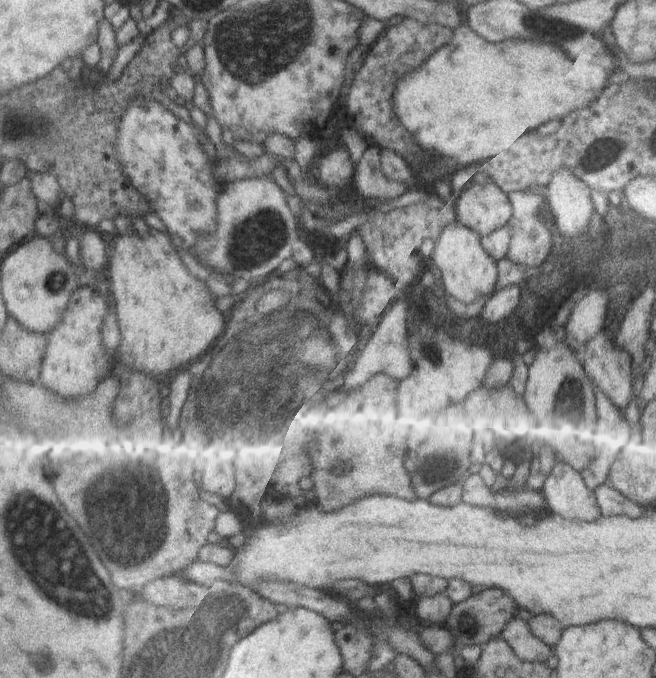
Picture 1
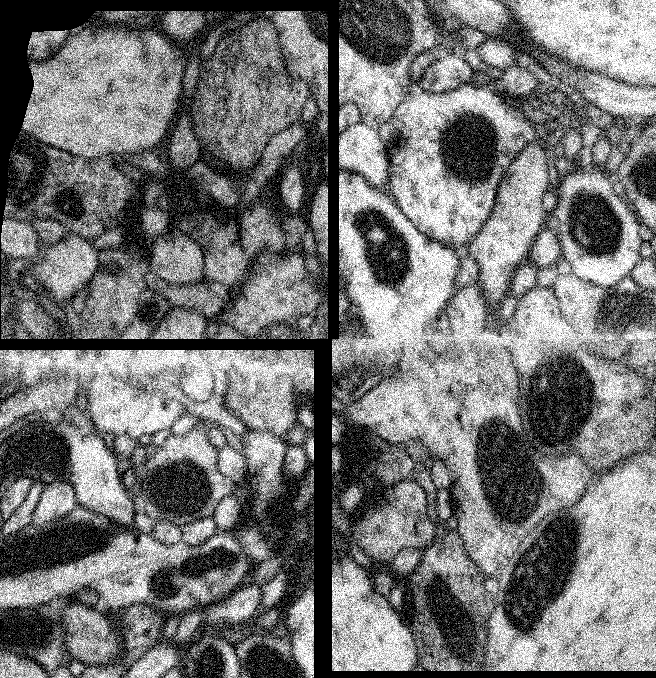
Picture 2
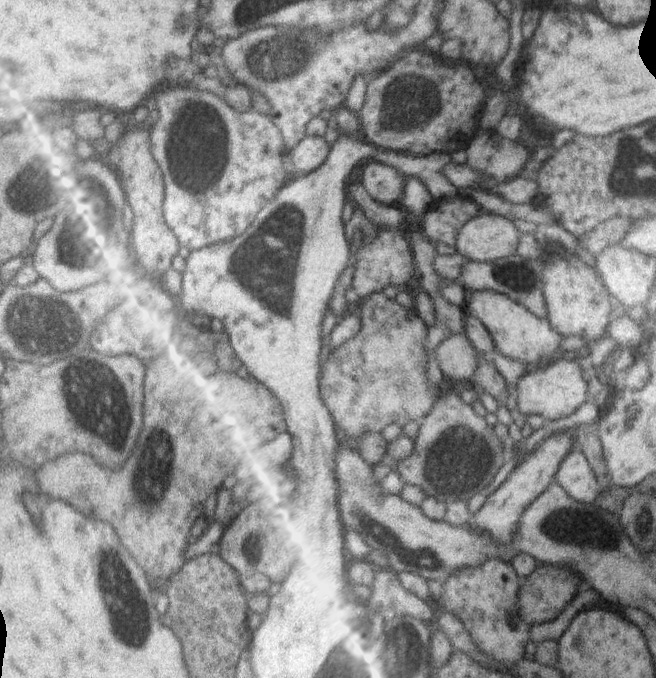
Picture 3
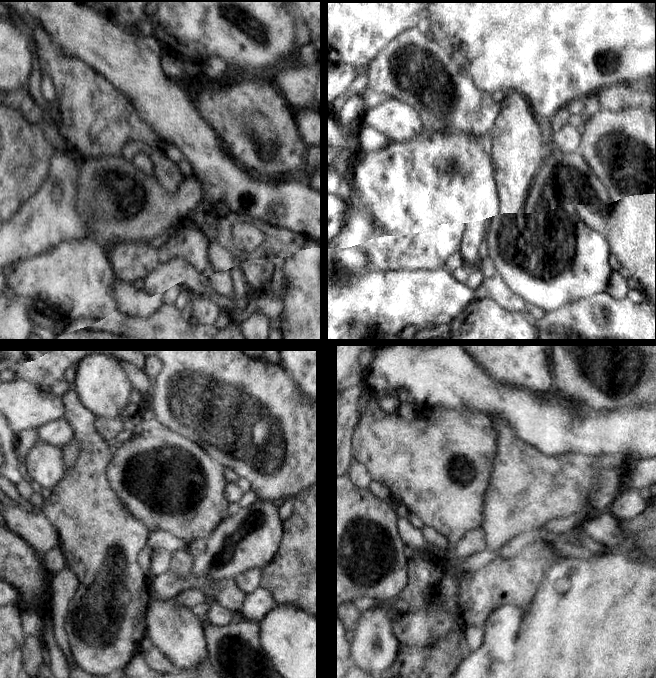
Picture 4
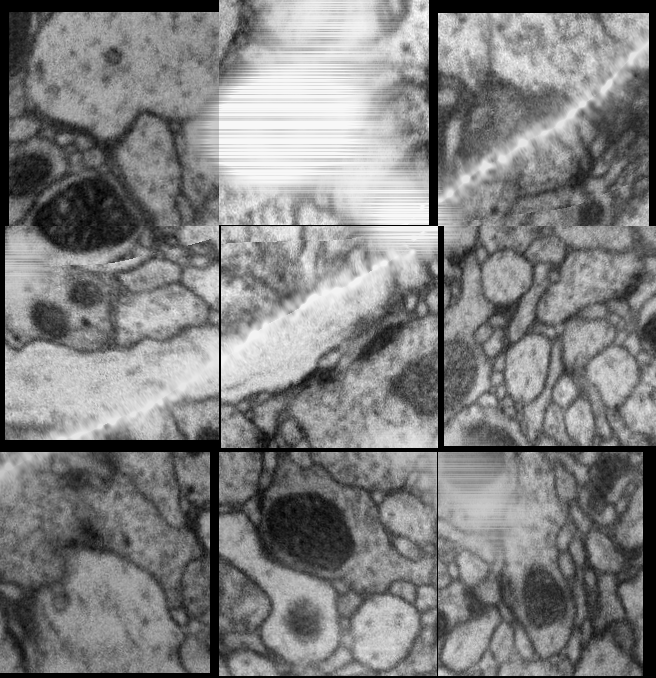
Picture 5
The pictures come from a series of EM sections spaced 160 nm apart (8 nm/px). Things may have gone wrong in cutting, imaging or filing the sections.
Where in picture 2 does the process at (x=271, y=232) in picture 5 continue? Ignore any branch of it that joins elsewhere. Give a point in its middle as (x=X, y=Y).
(x=445, y=151)

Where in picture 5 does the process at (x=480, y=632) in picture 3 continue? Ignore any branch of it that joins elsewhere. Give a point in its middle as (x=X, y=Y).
(x=532, y=583)

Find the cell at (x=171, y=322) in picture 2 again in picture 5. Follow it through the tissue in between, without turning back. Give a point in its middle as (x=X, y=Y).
(x=528, y=364)

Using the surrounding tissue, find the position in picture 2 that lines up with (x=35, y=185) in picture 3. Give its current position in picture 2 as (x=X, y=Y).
(x=645, y=169)

